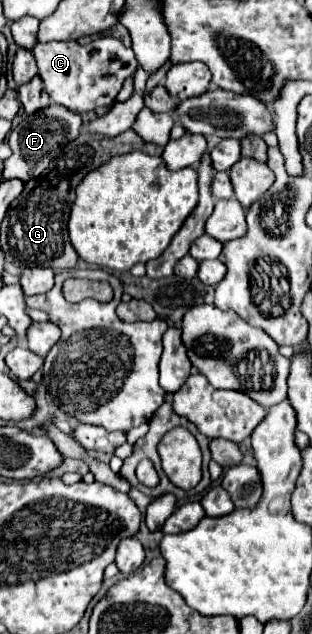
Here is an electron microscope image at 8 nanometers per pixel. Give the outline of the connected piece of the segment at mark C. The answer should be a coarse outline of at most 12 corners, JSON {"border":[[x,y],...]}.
{"border":[[113,36],[35,44],[51,102],[113,106],[137,70]]}

